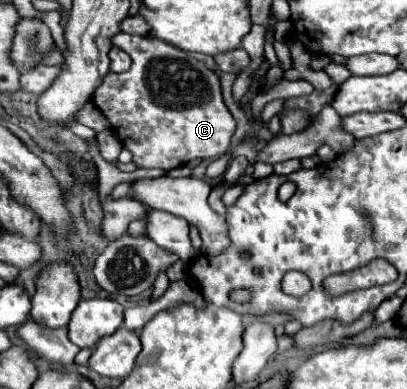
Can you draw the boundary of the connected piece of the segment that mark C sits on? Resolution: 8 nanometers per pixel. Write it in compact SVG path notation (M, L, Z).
M120 32L112 42L132 58L132 66L122 74L108 74L104 78L100 88L94 92L94 106L108 118L110 128L122 146L132 152L134 164L138 168L172 170L180 164L188 164L190 160L222 156L234 136L236 122L224 106L216 72L210 70L204 62L172 48L172 44L156 40L154 36L134 36Z

